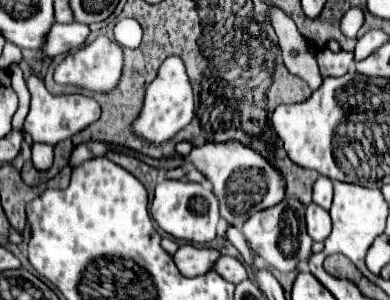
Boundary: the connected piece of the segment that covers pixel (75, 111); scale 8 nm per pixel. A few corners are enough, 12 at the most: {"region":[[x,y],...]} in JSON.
{"region":[[29,78],[23,130],[55,146],[97,122],[101,108],[79,93],[53,96]]}

